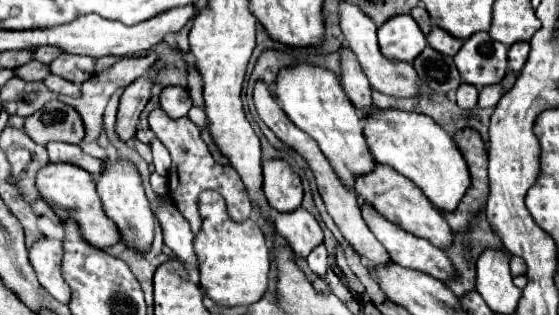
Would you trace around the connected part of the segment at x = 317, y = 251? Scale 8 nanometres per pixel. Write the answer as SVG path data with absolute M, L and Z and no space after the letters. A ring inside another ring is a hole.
M324 244L314 248L306 260L308 260L310 270L314 274L318 274L320 278L324 278L324 274L326 274L326 248L324 248Z

